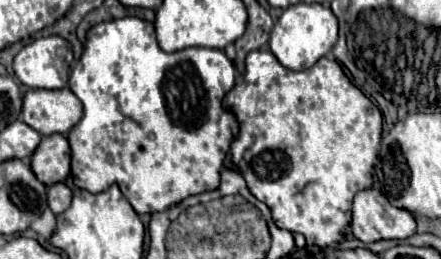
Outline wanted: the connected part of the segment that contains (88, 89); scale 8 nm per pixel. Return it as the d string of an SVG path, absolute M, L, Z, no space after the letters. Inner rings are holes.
M123 17L123 19L117 19L117 21L107 21L107 23L99 23L95 27L91 27L91 31L87 33L85 51L83 51L79 63L73 67L73 71L69 75L69 87L81 99L81 103L83 103L83 119L67 135L69 145L71 145L71 175L73 175L73 183L79 189L85 189L89 193L101 193L101 191L109 189L113 183L117 183L119 189L121 189L121 193L129 199L129 203L133 205L133 209L139 215L159 213L159 211L165 211L165 209L181 203L185 197L217 189L217 185L219 185L219 173L221 173L221 167L223 167L225 153L229 151L229 147L233 143L233 137L237 137L237 133L239 133L239 125L237 125L235 113L229 111L229 109L225 109L223 101L221 101L221 97L225 97L225 93L233 89L233 85L235 85L235 73L237 71L233 69L231 59L221 49L187 47L187 49L181 49L181 51L175 51L175 53L165 53L157 45L155 25L149 23L149 21L143 21L139 17Z

